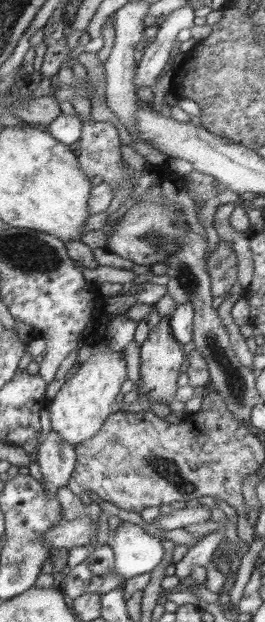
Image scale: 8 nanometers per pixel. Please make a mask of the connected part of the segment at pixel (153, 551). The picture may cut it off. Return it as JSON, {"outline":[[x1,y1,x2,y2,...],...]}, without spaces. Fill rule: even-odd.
{"outline":[[122,522,108,543,116,556,115,574,134,578,152,572,160,564,175,564,173,543,144,531,136,524]]}

